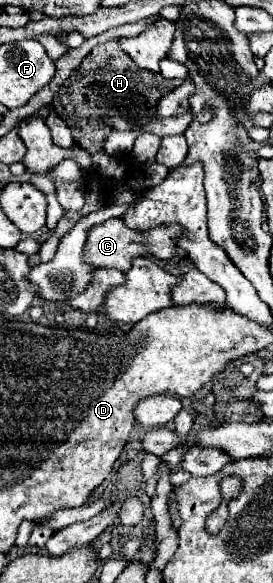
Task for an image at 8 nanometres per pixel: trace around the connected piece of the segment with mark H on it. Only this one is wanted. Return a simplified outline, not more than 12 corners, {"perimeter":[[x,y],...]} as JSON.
{"perimeter":[[116,41],[90,51],[52,107],[96,153],[98,117],[144,117],[182,85]]}

